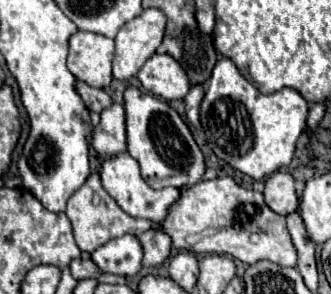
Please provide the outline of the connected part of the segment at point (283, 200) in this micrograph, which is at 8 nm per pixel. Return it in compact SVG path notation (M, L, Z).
M276 172L266 178L264 198L270 210L288 216L298 208L298 198L294 190L294 178L288 172Z

